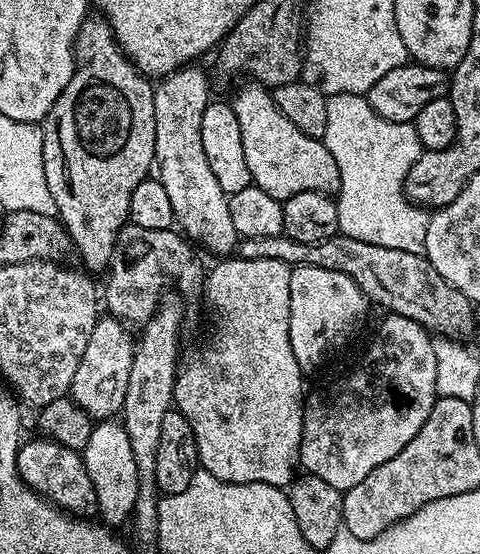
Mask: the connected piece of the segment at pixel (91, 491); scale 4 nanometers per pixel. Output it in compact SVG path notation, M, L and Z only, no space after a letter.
M36 438L20 445L17 449L17 469L19 478L31 491L37 493L50 504L78 518L93 518L98 515L95 486L87 475L85 458L81 452L71 450L59 442L48 438Z

